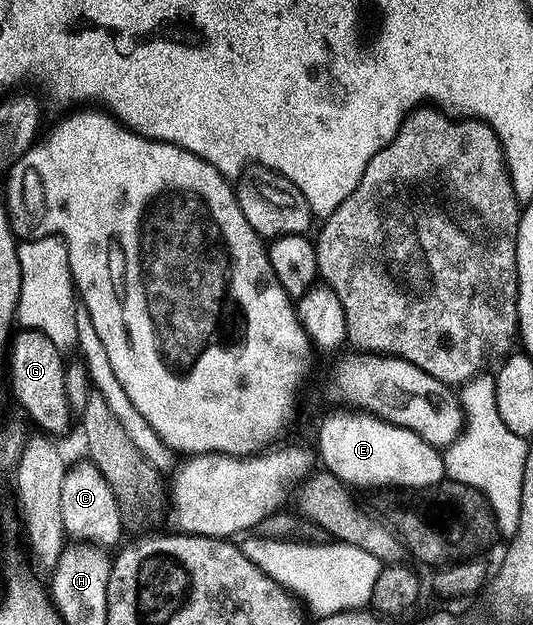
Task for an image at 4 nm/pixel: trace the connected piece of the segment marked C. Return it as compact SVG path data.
M81 460L67 469L64 484L60 484L60 520L62 529L71 539L98 548L114 548L122 534L122 510L120 499L103 476L101 468L89 460Z

